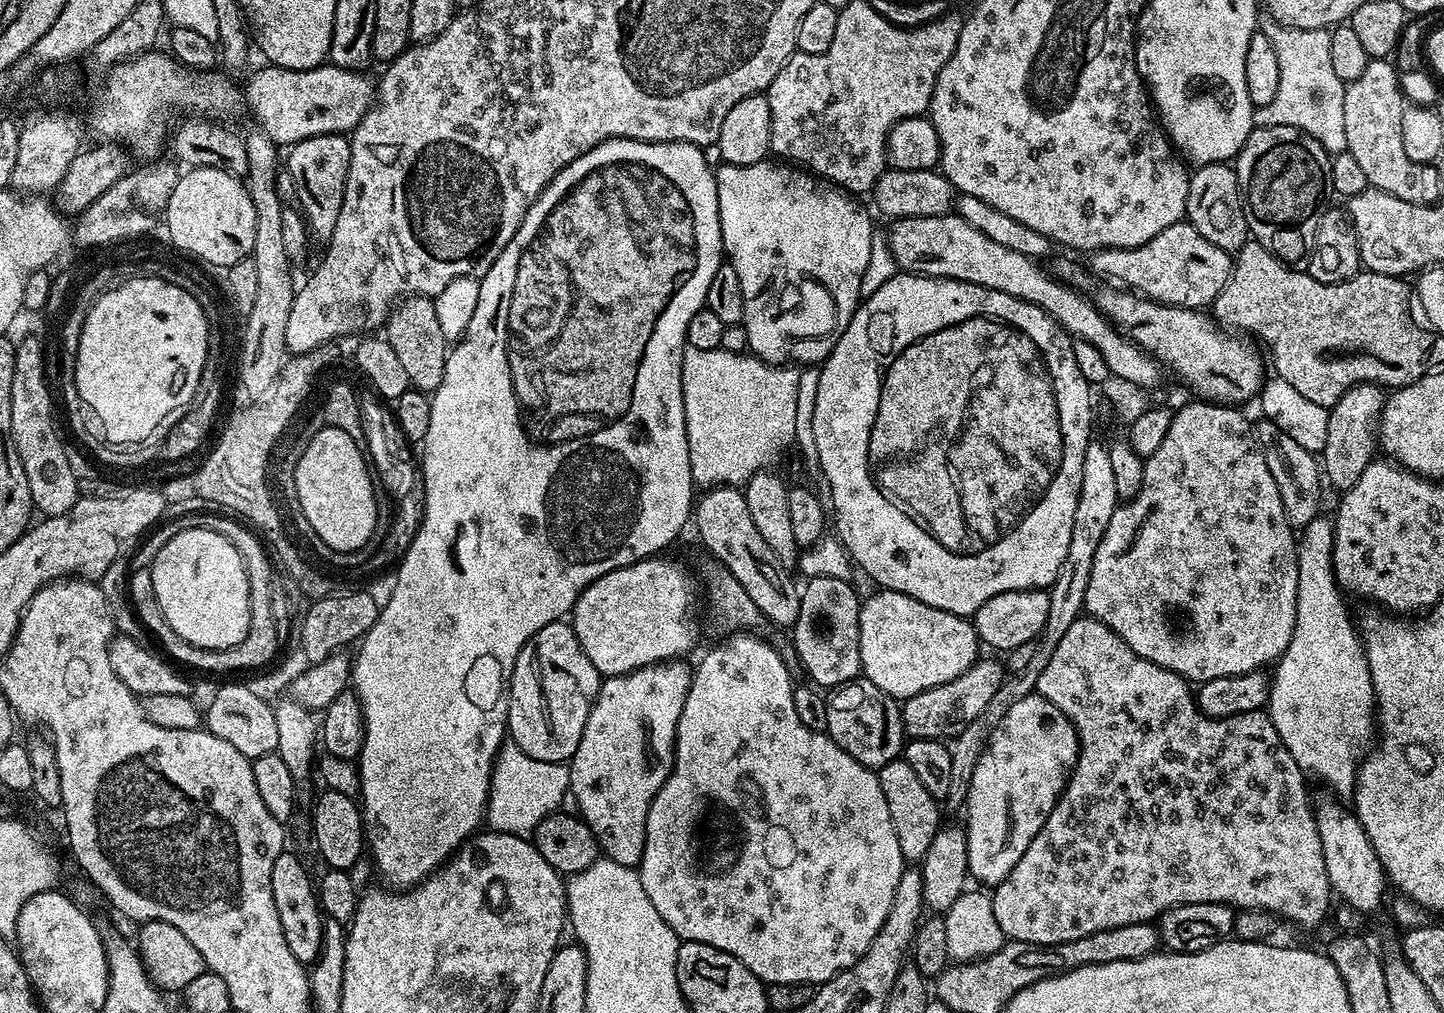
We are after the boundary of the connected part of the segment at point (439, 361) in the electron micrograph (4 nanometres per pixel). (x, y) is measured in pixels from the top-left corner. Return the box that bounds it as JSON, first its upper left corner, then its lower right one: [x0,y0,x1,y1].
[386,294,450,394]

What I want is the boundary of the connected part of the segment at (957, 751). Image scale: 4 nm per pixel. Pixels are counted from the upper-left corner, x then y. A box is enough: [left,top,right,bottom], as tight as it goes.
[942,442,1122,813]

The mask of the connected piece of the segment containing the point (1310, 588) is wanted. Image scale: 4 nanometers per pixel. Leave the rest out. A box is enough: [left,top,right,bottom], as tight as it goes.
[1266,514,1376,797]

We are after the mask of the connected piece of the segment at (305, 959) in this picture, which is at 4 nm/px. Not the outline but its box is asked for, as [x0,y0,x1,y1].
[270,850,322,966]

